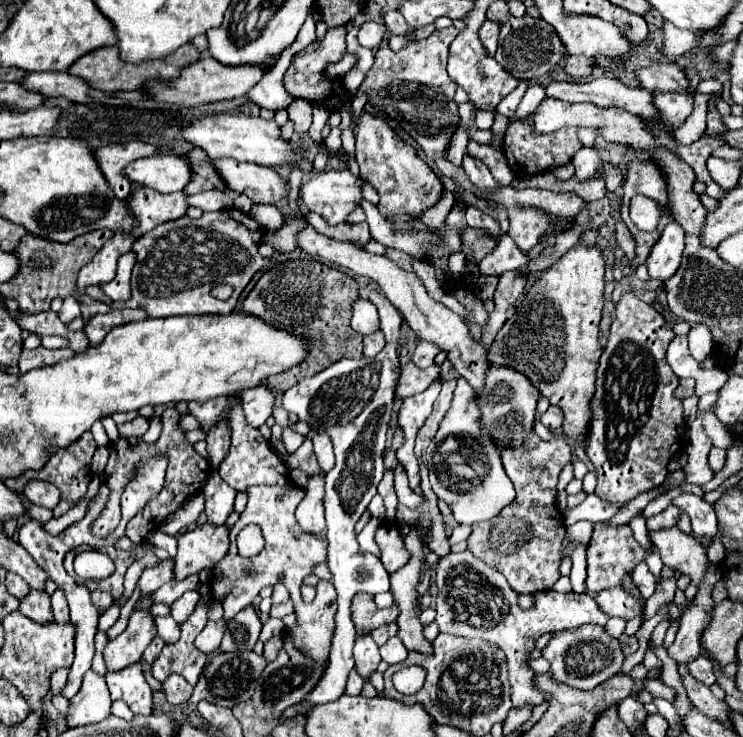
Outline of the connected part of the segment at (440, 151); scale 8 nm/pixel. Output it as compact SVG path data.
M456 27L436 29L426 39L408 41L408 45L400 51L392 51L388 43L382 43L374 55L374 65L360 85L360 89L368 91L368 101L376 109L404 125L402 129L424 149L428 159L444 157L448 141L456 129L452 127L458 117L458 105L454 103L456 83L446 73L448 47L456 35Z

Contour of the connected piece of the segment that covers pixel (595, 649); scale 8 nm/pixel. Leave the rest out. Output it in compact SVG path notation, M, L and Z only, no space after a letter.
M584 625L572 631L556 631L550 639L550 643L544 647L542 657L550 663L550 675L568 687L576 689L594 689L602 681L610 679L618 673L624 655L620 649L618 639L610 637L604 627L600 625Z

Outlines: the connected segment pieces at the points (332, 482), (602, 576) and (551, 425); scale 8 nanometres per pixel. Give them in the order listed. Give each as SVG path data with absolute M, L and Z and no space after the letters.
M378 289L370 291L368 299L378 309L380 329L386 331L386 347L376 357L368 357L368 359L362 357L358 361L354 361L354 359L340 359L338 363L330 365L328 369L324 369L324 371L320 371L320 373L316 373L312 377L304 377L302 381L298 381L294 387L284 391L284 395L282 395L282 407L288 413L296 415L300 421L306 421L316 431L322 431L322 433L330 435L332 441L334 441L334 453L336 453L336 465L334 465L334 469L330 473L326 473L324 515L326 515L326 529L328 529L326 531L326 537L328 537L328 567L332 571L332 583L334 583L334 587L338 591L338 613L336 613L336 631L334 631L334 639L332 639L328 667L326 667L322 679L318 681L316 689L312 689L306 695L306 699L310 699L310 703L330 703L330 701L336 701L336 699L340 699L344 695L348 673L354 667L352 647L354 647L354 639L356 639L356 629L354 629L354 623L350 619L350 599L356 593L360 593L360 591L368 591L368 587L369 594L373 596L387 592L390 589L388 571L384 569L382 561L376 555L364 553L358 547L354 525L362 517L362 513L366 511L370 499L376 495L376 487L382 481L382 473L384 473L382 451L384 451L384 443L386 443L386 431L388 431L388 425L390 425L396 381L398 381L398 375L400 375L400 361L398 361L398 347L400 347L400 343L398 341L400 341L402 317L400 317L400 311L396 307L392 307L392 303Z
M596 523L592 539L590 539L590 545L586 549L586 557L588 557L588 579L586 579L586 585L588 585L590 591L598 593L598 591L604 591L604 589L618 587L620 581L624 579L624 575L628 575L638 565L638 561L642 561L646 557L646 553L636 543L636 539L632 537L632 529L628 525L608 527L604 523Z
M550 405L548 411L540 417L540 421L550 429L550 431L556 431L560 425L562 425L562 411L556 407L556 405Z

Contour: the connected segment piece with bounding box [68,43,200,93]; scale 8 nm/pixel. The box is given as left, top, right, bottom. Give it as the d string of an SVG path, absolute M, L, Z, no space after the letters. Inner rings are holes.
M182 45L180 49L176 49L176 53L170 53L168 57L162 57L162 59L156 59L156 61L142 61L142 63L124 63L120 57L118 57L118 49L116 47L100 47L100 49L94 49L90 51L88 55L80 57L78 61L74 61L68 69L68 73L72 73L74 77L80 77L82 81L88 81L88 85L92 89L100 89L100 91L134 91L138 89L146 79L152 79L152 77L158 77L158 79L172 79L172 77L178 77L180 71L198 61L200 59L200 53L196 51L194 45Z

